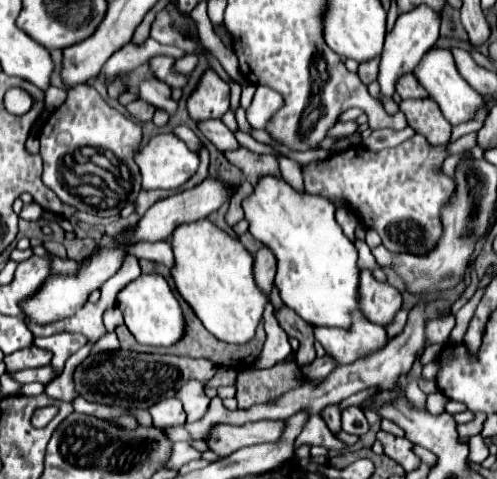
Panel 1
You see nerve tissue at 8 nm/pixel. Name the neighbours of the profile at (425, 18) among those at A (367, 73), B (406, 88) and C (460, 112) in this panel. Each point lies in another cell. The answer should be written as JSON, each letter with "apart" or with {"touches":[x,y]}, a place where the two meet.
{"A":{"touches":[378,67]},"B":{"touches":[399,79]},"C":{"touches":[420,60]}}

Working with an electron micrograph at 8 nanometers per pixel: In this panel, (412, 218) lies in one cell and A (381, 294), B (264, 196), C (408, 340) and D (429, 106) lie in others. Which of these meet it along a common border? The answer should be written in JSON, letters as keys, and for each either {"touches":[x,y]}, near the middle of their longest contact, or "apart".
{"A":"apart","B":{"touches":[318,194]},"C":"apart","D":{"touches":[428,141]}}

